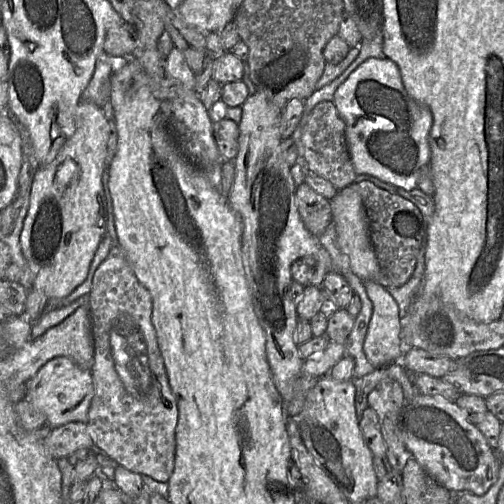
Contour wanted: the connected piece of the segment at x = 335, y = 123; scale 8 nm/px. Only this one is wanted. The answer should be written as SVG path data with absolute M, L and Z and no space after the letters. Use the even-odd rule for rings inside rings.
M333 101L320 102L313 108L304 127L298 152L308 172L327 179L337 190L355 182L357 174L354 171L346 142L345 123Z

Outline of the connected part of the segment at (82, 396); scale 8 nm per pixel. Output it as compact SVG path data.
M59 356L49 360L28 381L25 399L46 416L53 430L69 422L87 424L93 396L94 385L91 371L80 368L68 357Z

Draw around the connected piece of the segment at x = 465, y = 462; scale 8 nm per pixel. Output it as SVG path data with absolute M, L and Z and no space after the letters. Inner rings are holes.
M417 393L410 399L404 399L397 417L397 426L407 450L433 479L450 492L469 491L481 496L497 481L501 459L489 446L477 426L466 418L456 402L451 402L440 395Z

